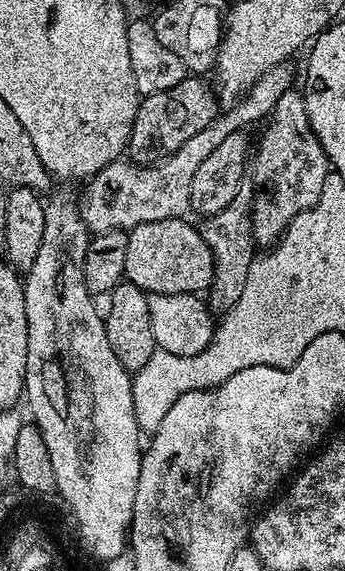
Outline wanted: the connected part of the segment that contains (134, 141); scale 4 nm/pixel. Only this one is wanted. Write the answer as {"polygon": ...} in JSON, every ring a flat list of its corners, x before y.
{"polygon":[[200,76,186,77,182,84,166,88,166,92,143,95,128,137,127,157,137,164,151,164,168,157,178,148,182,148,182,144,186,144,190,136,202,132,206,124,217,118,216,106,218,107,218,99,215,89,209,83,207,86]]}

